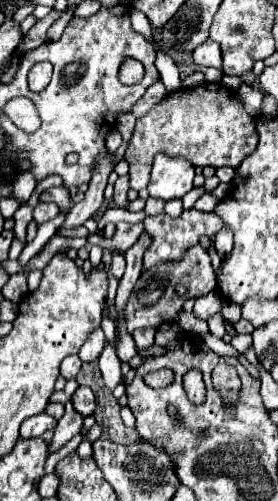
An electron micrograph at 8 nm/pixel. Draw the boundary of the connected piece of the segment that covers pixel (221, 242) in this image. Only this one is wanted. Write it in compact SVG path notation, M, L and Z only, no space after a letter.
M224 226L216 235L216 252L222 259L226 259L230 256L233 243L233 233L231 229Z

